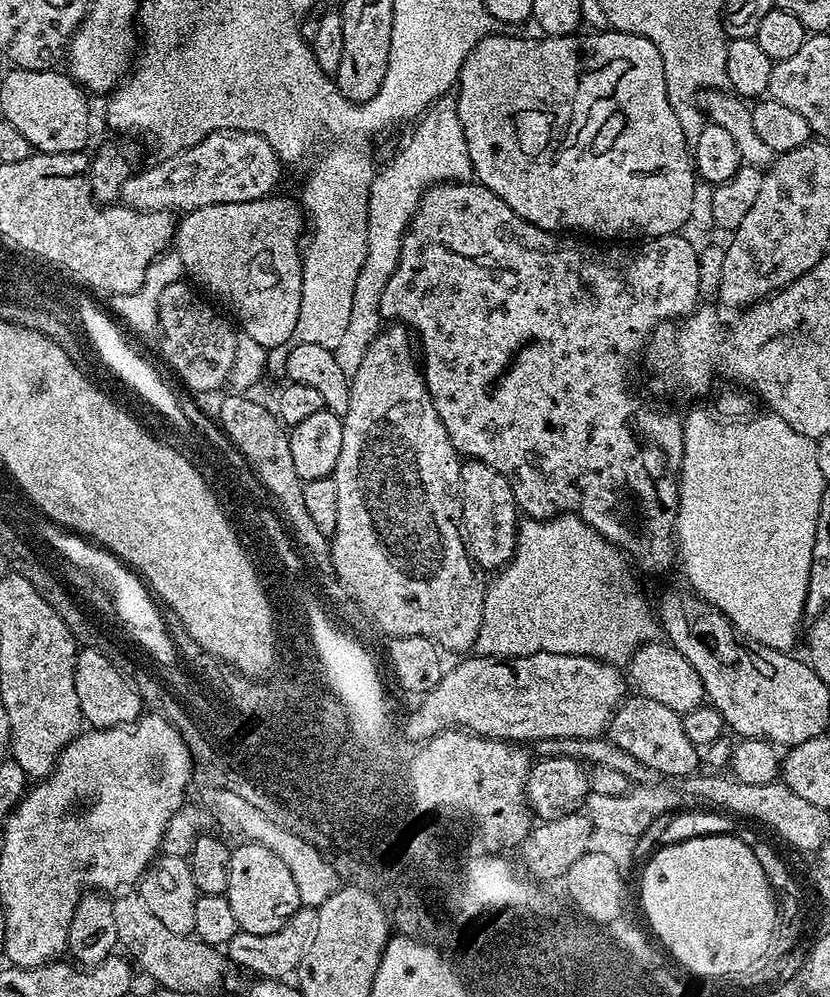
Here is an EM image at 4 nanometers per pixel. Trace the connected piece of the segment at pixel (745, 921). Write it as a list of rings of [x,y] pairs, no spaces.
[[[736,834],[725,836],[708,836],[696,837],[693,840],[682,841],[680,844],[669,844],[661,847],[661,852],[656,852],[652,856],[652,861],[644,868],[644,877],[640,880],[640,904],[644,907],[644,916],[652,920],[650,932],[653,937],[663,934],[664,940],[672,943],[673,950],[678,950],[681,958],[686,958],[686,963],[698,966],[707,972],[737,972],[744,969],[744,964],[752,964],[755,956],[760,956],[762,944],[772,942],[774,933],[778,928],[776,922],[776,900],[774,891],[768,885],[766,874],[763,873],[762,867],[758,864],[757,858],[752,853],[749,845],[744,845]]]

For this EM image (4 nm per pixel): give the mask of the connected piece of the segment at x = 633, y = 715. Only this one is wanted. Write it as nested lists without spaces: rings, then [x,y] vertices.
[[[639,694],[631,696],[629,695],[612,715],[612,721],[606,729],[607,739],[612,740],[614,746],[620,746],[622,750],[626,750],[626,754],[636,758],[638,762],[642,762],[642,766],[650,766],[650,770],[654,770],[661,777],[683,778],[693,775],[697,771],[696,763],[701,763],[702,756],[697,745],[692,744],[690,738],[686,738],[686,730],[682,730],[681,713],[670,710],[670,706],[662,706],[662,702],[654,702],[654,698],[649,696]]]

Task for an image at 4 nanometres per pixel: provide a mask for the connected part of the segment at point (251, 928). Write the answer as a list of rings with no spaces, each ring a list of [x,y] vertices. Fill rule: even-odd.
[[[240,842],[232,848],[226,895],[234,909],[234,918],[238,918],[240,931],[250,934],[274,934],[302,908],[294,874],[283,859],[278,858],[274,850],[251,842]]]

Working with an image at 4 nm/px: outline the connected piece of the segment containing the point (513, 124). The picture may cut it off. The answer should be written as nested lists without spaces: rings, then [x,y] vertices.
[[[592,30],[587,34],[589,36],[541,35],[540,40],[497,34],[482,38],[482,42],[478,42],[474,50],[470,50],[460,71],[458,91],[454,99],[458,118],[462,122],[462,134],[466,134],[466,150],[470,154],[475,179],[485,184],[494,194],[498,194],[498,198],[502,198],[502,202],[506,202],[506,206],[510,206],[514,214],[518,214],[534,226],[544,228],[547,232],[583,234],[585,237],[599,238],[604,242],[628,242],[633,238],[679,233],[683,229],[680,227],[692,216],[692,207],[696,204],[698,177],[688,139],[686,134],[682,134],[682,125],[678,122],[678,114],[674,114],[674,106],[670,106],[662,54],[658,54],[658,46],[654,46],[650,38],[642,38],[638,34],[615,30]]]

